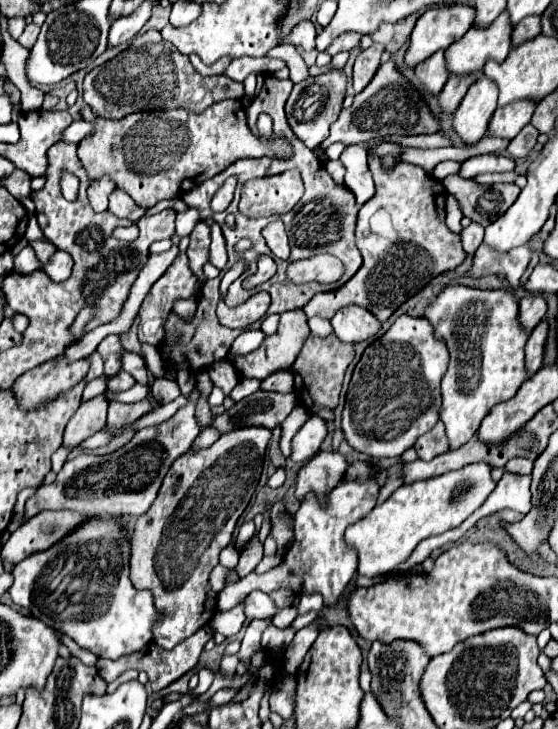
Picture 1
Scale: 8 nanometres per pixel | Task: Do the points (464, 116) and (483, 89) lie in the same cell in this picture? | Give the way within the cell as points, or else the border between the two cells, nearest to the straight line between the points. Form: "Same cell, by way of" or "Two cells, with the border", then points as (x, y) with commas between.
Same cell, by way of (469, 115)

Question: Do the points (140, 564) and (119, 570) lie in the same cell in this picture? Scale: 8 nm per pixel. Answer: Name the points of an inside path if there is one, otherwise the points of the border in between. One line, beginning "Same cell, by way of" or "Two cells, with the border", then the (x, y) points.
Two cells, with the border (130, 535), (132, 538), (132, 555), (130, 558), (131, 581), (133, 581), (133, 585), (137, 589), (153, 592), (155, 605), (163, 614)

